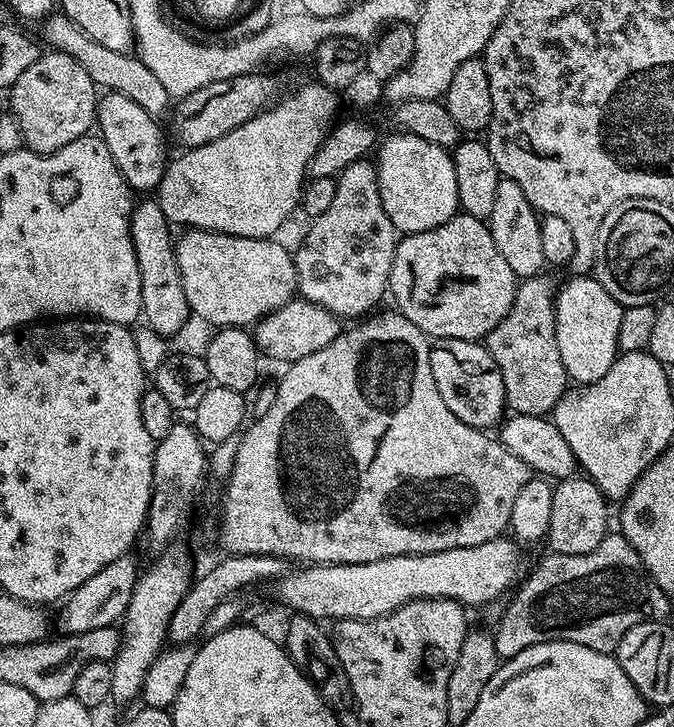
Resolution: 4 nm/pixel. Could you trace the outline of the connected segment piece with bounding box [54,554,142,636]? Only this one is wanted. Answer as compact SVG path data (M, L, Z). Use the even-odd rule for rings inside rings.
M129 554L110 562L110 566L102 566L102 570L94 574L94 578L86 578L82 586L75 588L59 605L60 617L57 620L55 617L55 631L66 636L73 636L86 634L86 630L102 630L119 625L124 619L124 612L130 606L134 586L142 571L141 565L136 565L134 557L135 555Z

